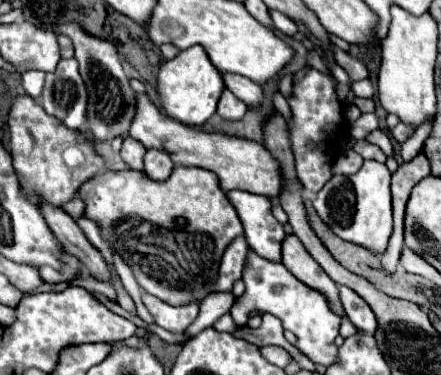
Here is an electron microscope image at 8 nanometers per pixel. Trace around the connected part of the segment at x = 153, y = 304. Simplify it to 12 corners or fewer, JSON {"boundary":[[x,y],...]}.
{"boundary":[[144,293],[156,325],[174,333],[198,317],[198,301],[172,305]]}

